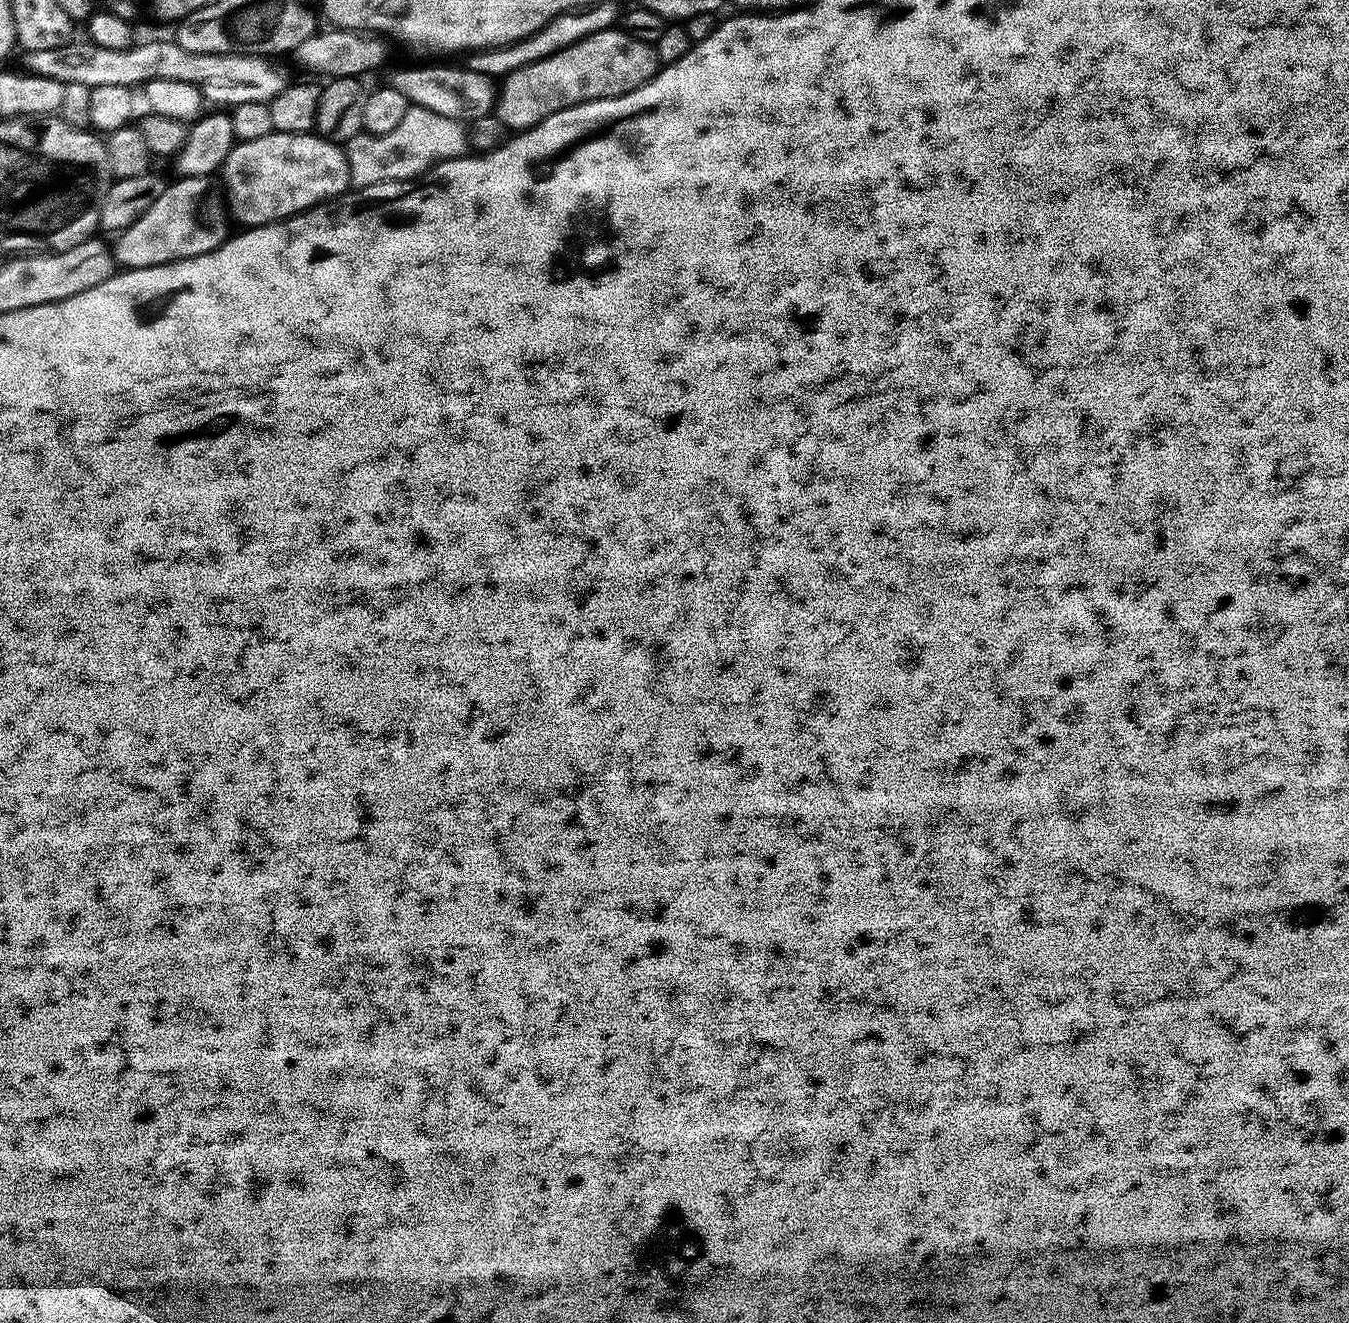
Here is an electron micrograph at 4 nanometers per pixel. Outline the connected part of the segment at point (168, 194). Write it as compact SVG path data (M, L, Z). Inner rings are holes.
M185 176L165 187L162 195L136 219L133 224L115 237L114 260L125 269L153 268L159 264L172 264L198 254L206 254L224 243L230 235L224 221L225 209L216 200L208 200L209 177Z

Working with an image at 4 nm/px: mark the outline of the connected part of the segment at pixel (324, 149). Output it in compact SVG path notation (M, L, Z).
M273 130L262 138L237 143L224 159L227 207L244 226L286 220L298 212L339 198L349 191L348 158L343 147L319 134L286 134Z

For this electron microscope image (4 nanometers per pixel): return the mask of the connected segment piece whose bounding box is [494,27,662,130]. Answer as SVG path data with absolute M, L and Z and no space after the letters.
M610 27L598 34L590 34L578 42L574 42L574 46L566 46L566 50L558 50L538 62L530 62L503 77L501 84L504 85L499 85L494 114L508 130L533 128L538 122L550 118L550 114L558 114L567 108L573 108L591 100L609 100L615 96L630 94L654 79L661 67L653 45L634 38L629 32Z

